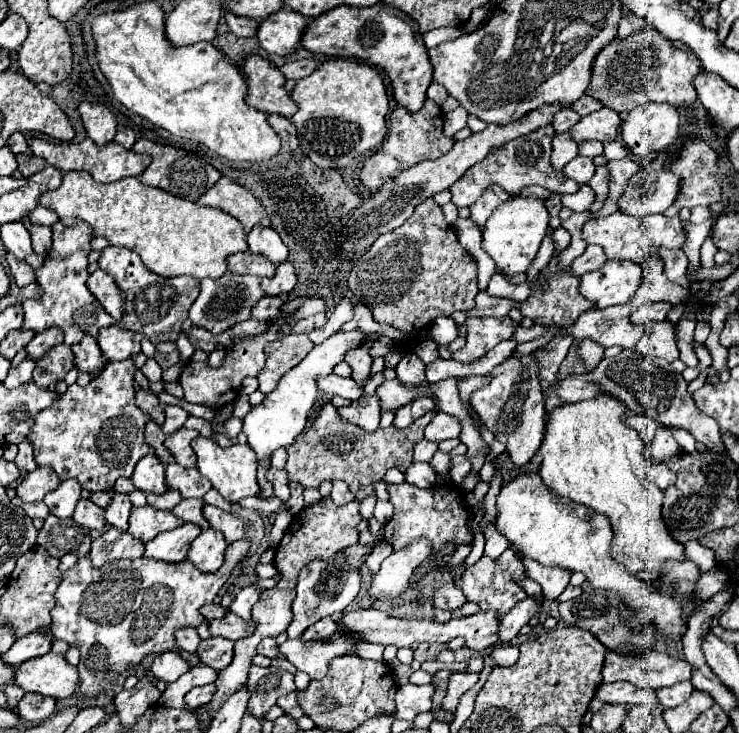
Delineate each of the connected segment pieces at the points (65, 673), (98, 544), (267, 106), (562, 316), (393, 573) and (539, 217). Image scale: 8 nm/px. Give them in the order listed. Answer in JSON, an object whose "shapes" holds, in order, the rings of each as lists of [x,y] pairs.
{"shapes":[[[[47,652],[45,656],[21,664],[15,670],[15,684],[25,692],[37,692],[61,700],[69,698],[75,692],[79,676],[77,668],[69,666],[63,654]]],[[[109,528],[99,538],[91,542],[89,558],[95,568],[101,564],[109,564],[109,560],[135,560],[143,556],[143,542],[135,540],[129,532],[119,532],[117,528]]],[[[249,54],[243,62],[243,74],[247,80],[247,104],[261,112],[275,112],[281,116],[293,116],[297,112],[295,102],[285,90],[285,78],[279,68],[271,66],[267,58]]],[[[569,272],[555,274],[541,288],[535,288],[531,280],[531,296],[519,304],[523,316],[543,326],[573,324],[579,314],[589,308],[593,308],[591,300],[581,296],[577,278]]],[[[417,540],[403,550],[393,552],[381,562],[381,570],[373,576],[369,598],[375,602],[395,602],[399,600],[407,586],[413,570],[431,556],[431,544],[427,540]]],[[[533,196],[509,198],[507,202],[503,202],[501,208],[495,210],[495,216],[487,220],[485,230],[483,230],[483,248],[495,260],[497,268],[507,278],[517,276],[517,274],[527,274],[547,234],[549,220],[551,216],[547,208],[543,206],[543,200],[533,198]]]]}

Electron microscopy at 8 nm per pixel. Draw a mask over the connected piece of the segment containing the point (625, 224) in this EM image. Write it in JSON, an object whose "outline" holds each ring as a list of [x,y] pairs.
{"outline":[[[615,212],[605,218],[593,218],[583,226],[583,240],[587,244],[597,244],[605,250],[609,260],[631,260],[641,266],[647,264],[649,254],[657,254],[657,248],[681,250],[687,242],[679,218],[665,218],[663,214],[649,216],[627,216],[623,212]]]}

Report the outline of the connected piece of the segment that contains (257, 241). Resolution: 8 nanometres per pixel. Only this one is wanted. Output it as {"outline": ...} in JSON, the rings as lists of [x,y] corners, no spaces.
{"outline":[[[255,226],[247,234],[247,244],[249,244],[251,254],[265,256],[273,264],[281,264],[287,260],[287,246],[283,244],[283,240],[279,238],[279,234],[273,228]]]}

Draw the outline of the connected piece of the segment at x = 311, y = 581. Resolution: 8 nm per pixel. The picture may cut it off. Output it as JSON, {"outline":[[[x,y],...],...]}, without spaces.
{"outline":[[[335,554],[335,558],[321,562],[315,560],[311,562],[307,568],[303,568],[299,582],[297,582],[297,598],[293,602],[293,622],[287,628],[287,636],[293,638],[301,638],[305,628],[309,628],[311,624],[315,624],[317,620],[321,620],[323,616],[333,616],[343,612],[343,608],[347,604],[353,602],[353,598],[357,596],[361,586],[361,572],[359,568],[351,568],[343,554]]]}

